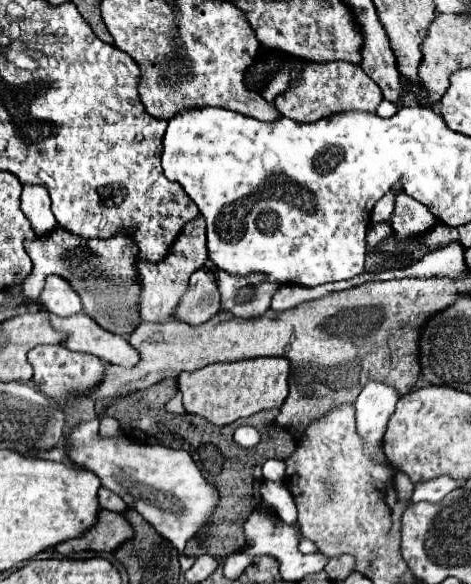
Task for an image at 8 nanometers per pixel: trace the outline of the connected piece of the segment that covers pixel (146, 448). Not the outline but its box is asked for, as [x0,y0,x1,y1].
[68,418,220,551]

